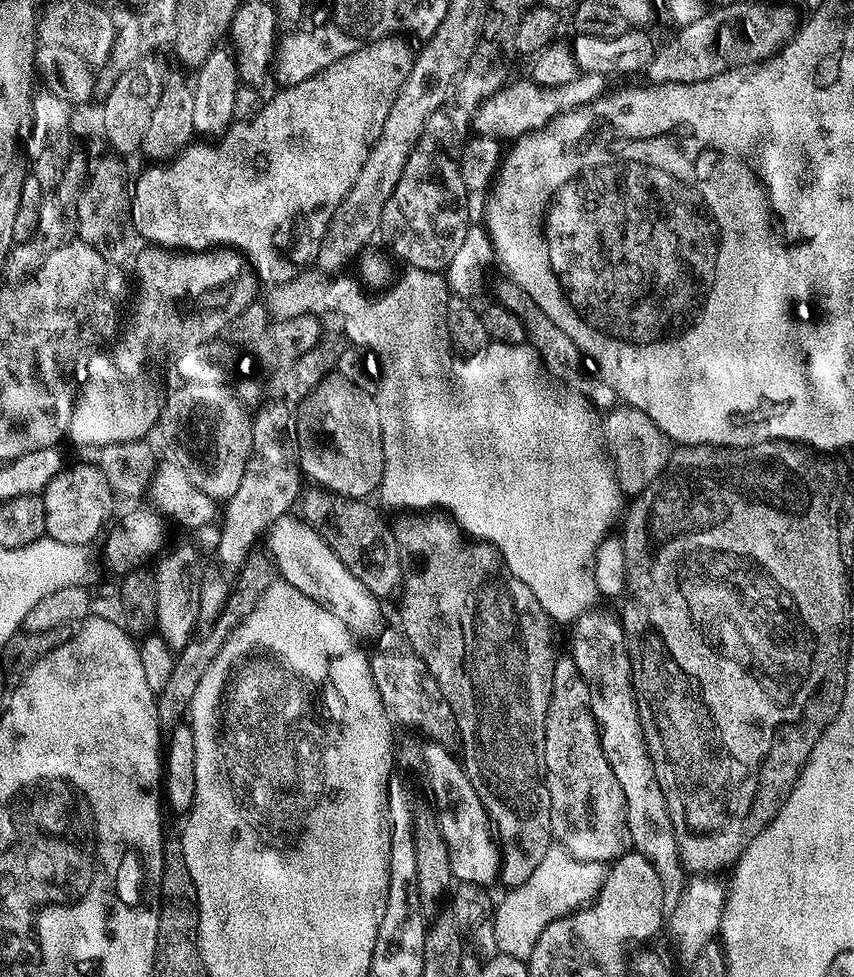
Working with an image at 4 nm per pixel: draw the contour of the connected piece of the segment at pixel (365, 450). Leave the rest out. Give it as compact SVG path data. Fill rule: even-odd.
M333 374L300 401L298 411L294 416L294 456L299 471L316 483L313 485L345 500L360 502L371 492L373 495L384 469L382 426L378 426L373 393L363 392L345 376Z

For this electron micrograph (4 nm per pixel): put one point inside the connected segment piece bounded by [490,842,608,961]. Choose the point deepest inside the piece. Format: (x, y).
(560, 884)

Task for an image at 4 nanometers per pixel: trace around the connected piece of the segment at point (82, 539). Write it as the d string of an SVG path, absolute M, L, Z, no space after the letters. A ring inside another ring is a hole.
M95 463L80 464L77 468L61 471L60 475L42 493L47 539L56 540L67 546L88 544L100 531L105 531L104 523L112 516L114 493L106 474Z

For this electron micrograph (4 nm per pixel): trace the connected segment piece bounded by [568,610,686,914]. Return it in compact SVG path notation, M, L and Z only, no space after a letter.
M589 610L572 621L572 637L568 644L572 662L588 687L588 706L600 733L600 749L624 795L624 817L628 823L631 847L641 852L654 866L658 882L662 882L662 902L665 913L672 913L682 898L686 883L686 865L680 857L680 847L670 822L670 810L654 774L654 762L644 741L644 731L632 693L632 667L628 661L628 646L624 642L624 626L619 619L604 612Z

